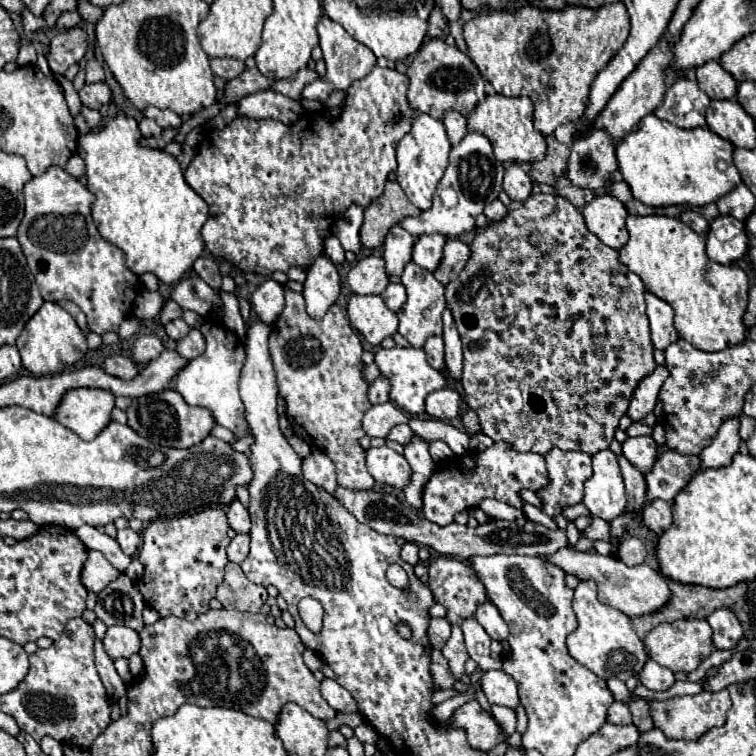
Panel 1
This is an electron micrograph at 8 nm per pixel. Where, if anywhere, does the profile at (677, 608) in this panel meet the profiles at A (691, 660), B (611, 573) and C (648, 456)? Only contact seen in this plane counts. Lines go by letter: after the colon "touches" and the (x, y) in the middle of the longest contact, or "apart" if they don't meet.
A: touches (672, 621)
B: touches (661, 606)
C: apart

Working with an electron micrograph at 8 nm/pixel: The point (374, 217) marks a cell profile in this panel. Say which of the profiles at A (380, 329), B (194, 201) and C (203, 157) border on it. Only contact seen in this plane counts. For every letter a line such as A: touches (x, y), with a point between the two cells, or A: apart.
A: apart
B: apart
C: touches (377, 196)

